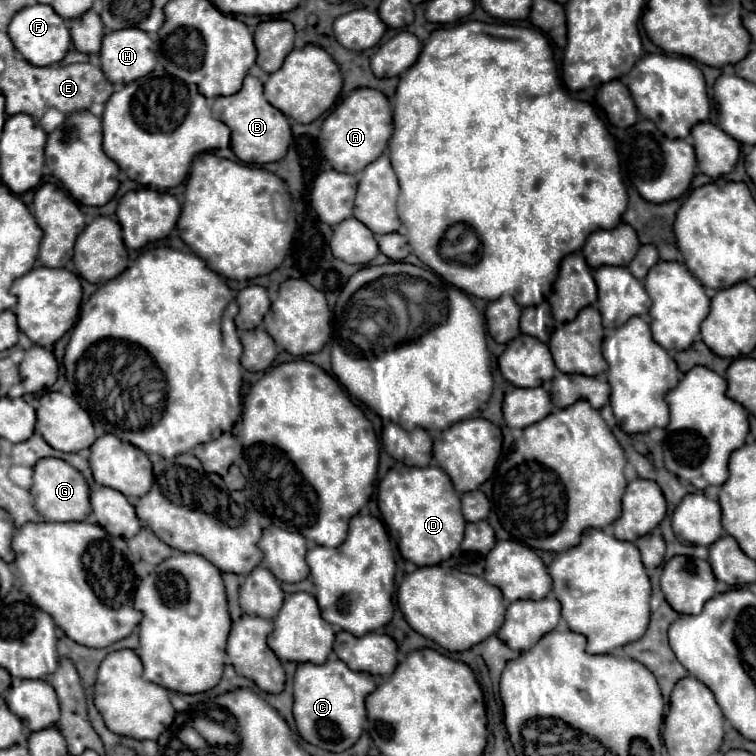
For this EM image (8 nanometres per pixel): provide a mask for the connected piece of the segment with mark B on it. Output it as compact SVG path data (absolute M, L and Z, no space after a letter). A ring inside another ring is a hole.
M247 75L243 89L231 97L217 97L213 103L213 115L231 129L231 149L243 163L271 163L283 159L291 143L291 127L287 117L267 103L263 97L263 85L257 77Z

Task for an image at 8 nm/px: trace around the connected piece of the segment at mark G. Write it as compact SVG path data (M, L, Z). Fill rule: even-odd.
M41 459L33 467L31 495L35 499L39 515L43 515L47 521L85 521L87 515L91 513L89 487L83 475L61 459Z

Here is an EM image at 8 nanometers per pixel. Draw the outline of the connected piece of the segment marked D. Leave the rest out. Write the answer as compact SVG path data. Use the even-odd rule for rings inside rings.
M397 463L379 483L377 505L401 555L417 567L447 561L463 541L465 519L459 493L453 489L449 475L441 467L407 467Z

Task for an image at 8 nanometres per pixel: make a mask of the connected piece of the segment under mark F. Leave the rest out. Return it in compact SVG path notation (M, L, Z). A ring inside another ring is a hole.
M33 5L33 7L25 7L21 9L9 23L9 37L15 45L15 49L35 67L47 67L47 65L55 65L59 63L65 53L69 51L71 45L71 37L69 37L69 29L65 25L65 21L53 11L53 7L49 5Z

